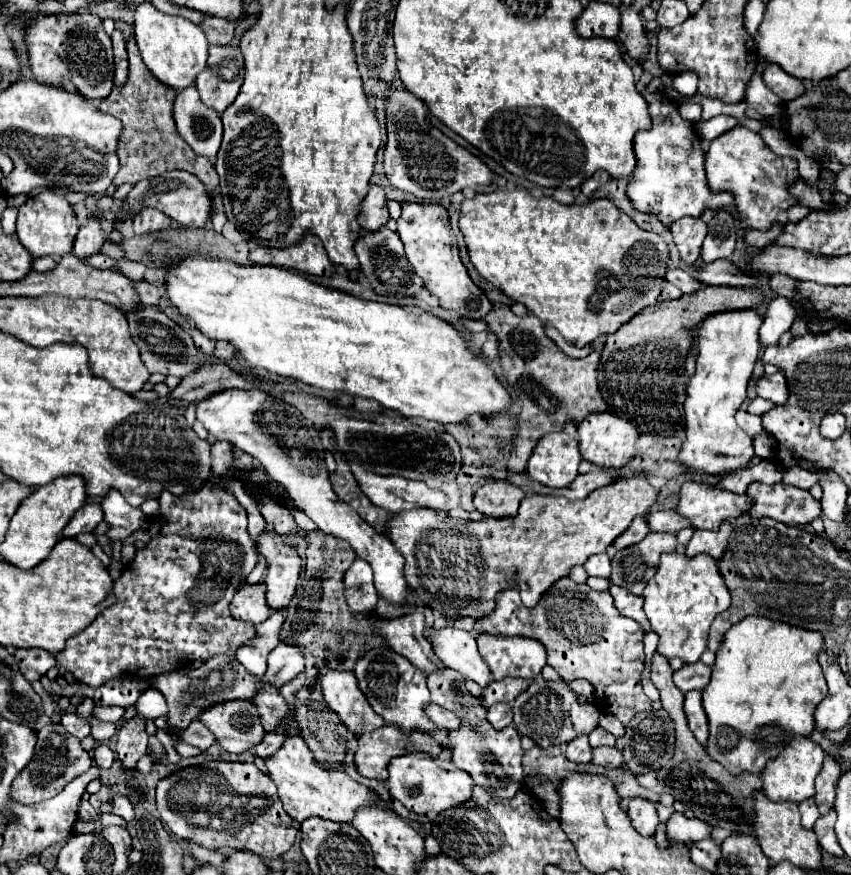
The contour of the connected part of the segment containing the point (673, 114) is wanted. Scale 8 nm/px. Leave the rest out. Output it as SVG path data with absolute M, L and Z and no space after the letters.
M645 92L643 96L649 104L653 128L637 132L635 136L637 168L633 170L627 186L633 206L641 212L657 216L665 226L683 216L701 216L705 208L717 210L723 206L733 206L735 200L731 194L715 194L707 188L703 140L695 132L693 124L679 116L679 104L663 92Z

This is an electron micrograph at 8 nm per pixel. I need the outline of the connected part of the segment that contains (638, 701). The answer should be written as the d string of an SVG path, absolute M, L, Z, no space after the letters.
M567 580L549 588L537 606L527 608L519 598L519 588L513 586L511 590L499 592L495 610L489 616L477 618L475 630L487 634L501 634L501 636L527 636L543 642L547 648L547 662L557 670L557 674L563 680L577 680L577 678L589 680L595 686L595 700L599 702L603 712L617 716L623 724L627 724L637 712L651 708L651 700L645 696L641 686L641 672L645 666L643 630L635 620L619 614L609 590L595 592L587 584L575 584Z

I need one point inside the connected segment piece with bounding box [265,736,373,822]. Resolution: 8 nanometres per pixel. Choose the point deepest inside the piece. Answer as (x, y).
(305, 790)

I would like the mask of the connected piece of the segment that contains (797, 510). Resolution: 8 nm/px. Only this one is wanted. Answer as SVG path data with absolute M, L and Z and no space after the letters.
M751 482L747 496L753 502L747 514L753 518L769 516L789 526L803 526L821 516L821 504L809 494L809 490L803 492L801 488L787 486L783 482L773 486Z

